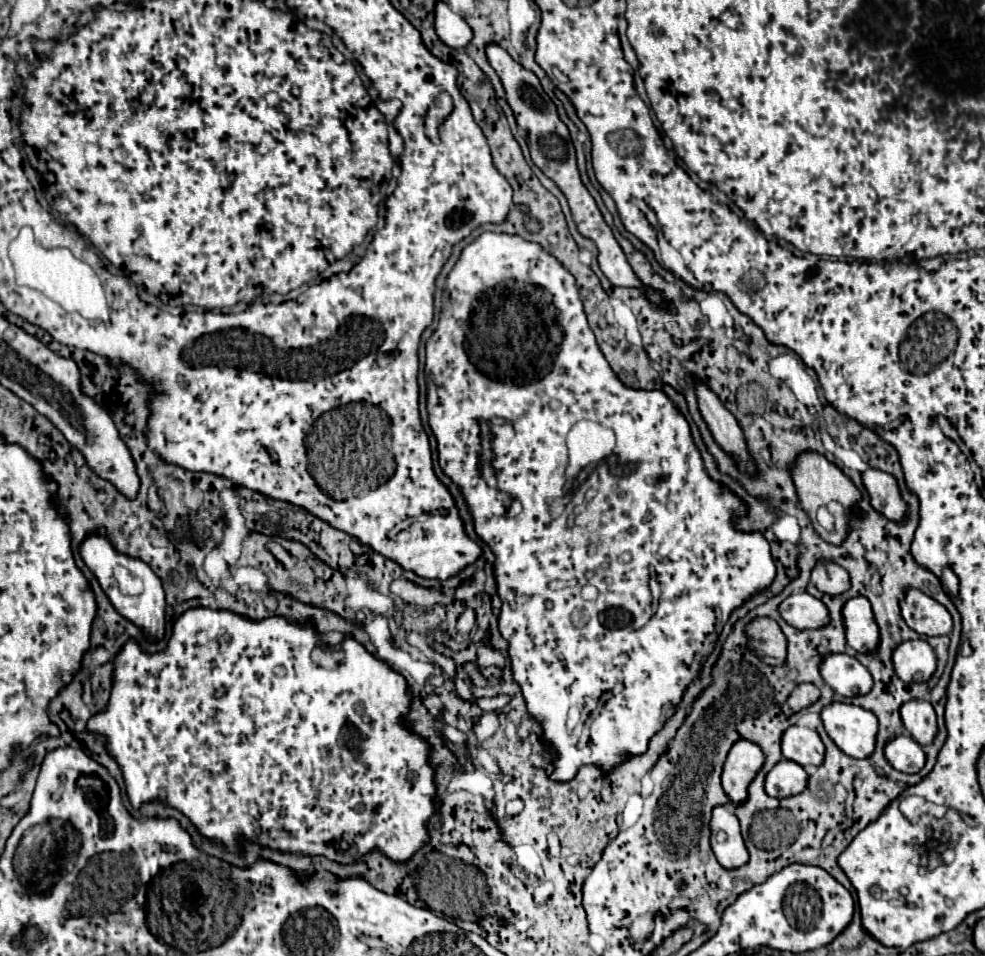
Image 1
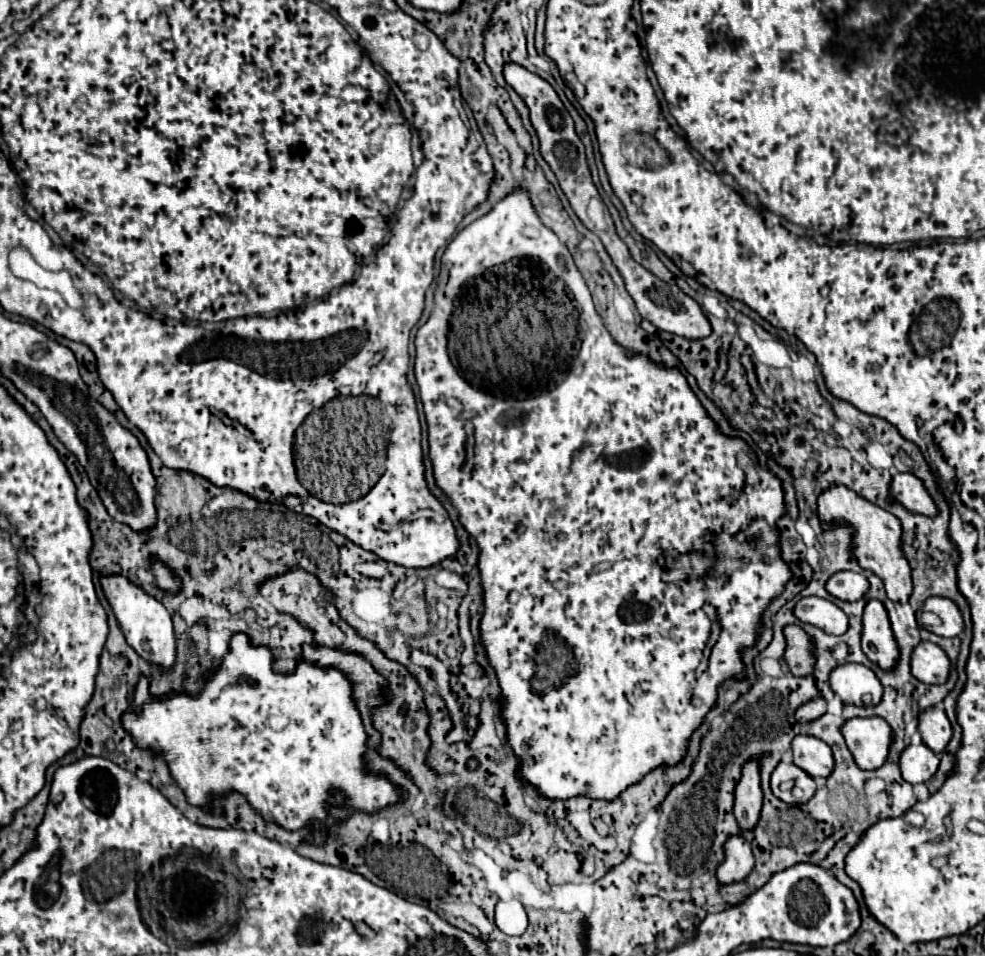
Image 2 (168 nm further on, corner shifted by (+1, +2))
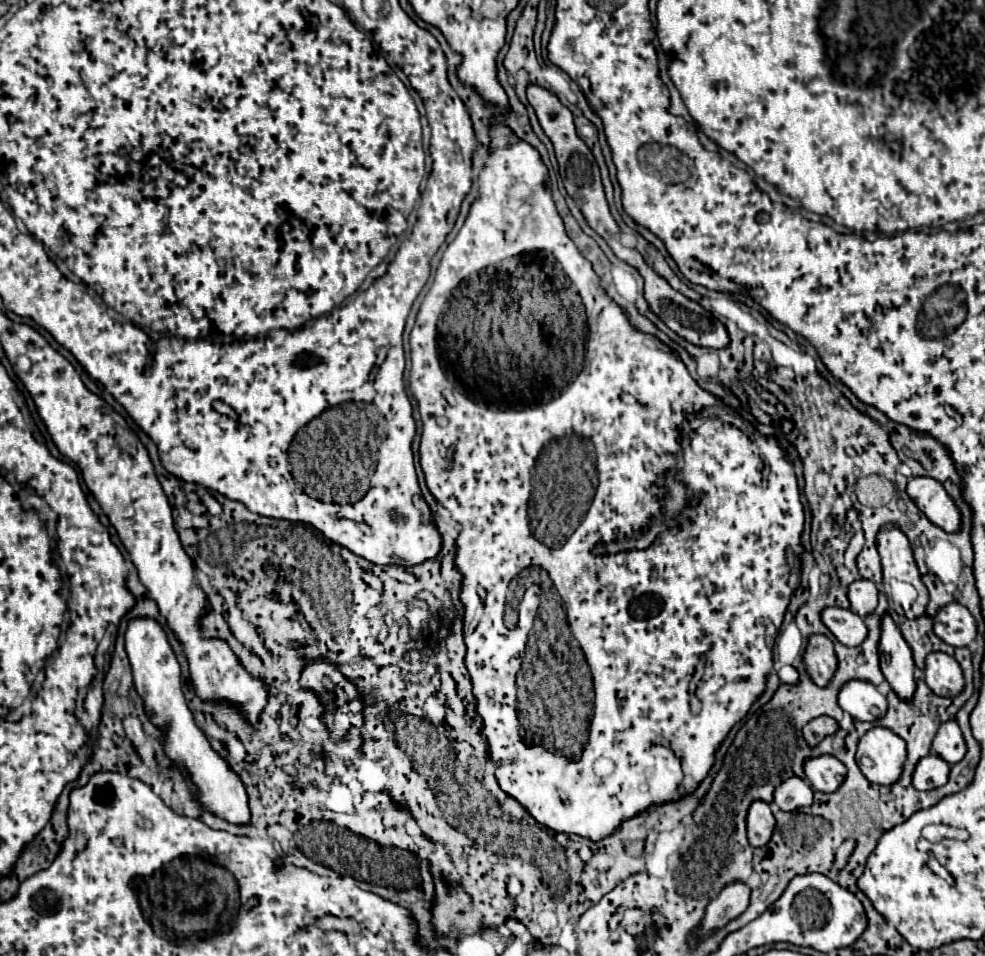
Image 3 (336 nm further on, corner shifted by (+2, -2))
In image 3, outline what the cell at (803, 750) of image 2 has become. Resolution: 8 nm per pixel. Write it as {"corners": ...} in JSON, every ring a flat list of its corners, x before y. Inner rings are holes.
{"corners":[[832,755,808,759,804,763,804,773,808,783,822,793,836,791,846,779,846,767]]}

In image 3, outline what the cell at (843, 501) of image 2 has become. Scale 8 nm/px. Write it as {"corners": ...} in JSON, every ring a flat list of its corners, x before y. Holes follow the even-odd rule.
{"corners":[[882,529,876,537,876,543,878,543,878,553,882,557,886,591,888,591,890,579,912,583,918,589,914,617,924,615,926,605,928,605,928,589,924,587,924,583,920,579,920,571,916,567,912,547,910,547,906,535,900,529]]}

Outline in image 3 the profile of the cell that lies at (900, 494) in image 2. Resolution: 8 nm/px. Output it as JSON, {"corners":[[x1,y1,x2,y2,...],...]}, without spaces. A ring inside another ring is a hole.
{"corners":[[914,477,908,481,908,495,934,525,948,533,956,533,960,529,962,513,940,481,932,477]]}

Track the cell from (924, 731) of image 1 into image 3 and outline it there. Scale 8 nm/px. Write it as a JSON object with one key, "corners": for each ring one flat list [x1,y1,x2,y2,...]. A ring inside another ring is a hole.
{"corners":[[954,719,940,725,940,729,936,733,936,739,934,739,934,751,944,761,948,761,950,765,958,763,960,759,964,759,966,741,964,741,962,731,960,731,960,727,958,727,958,723]]}

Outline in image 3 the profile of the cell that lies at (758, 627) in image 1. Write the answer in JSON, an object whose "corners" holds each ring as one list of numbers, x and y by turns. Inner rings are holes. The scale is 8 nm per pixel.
{"corners":[[812,635,808,641,808,649,804,653,806,669,812,681,818,687,826,687,832,681,836,671,836,653,834,645,826,635]]}

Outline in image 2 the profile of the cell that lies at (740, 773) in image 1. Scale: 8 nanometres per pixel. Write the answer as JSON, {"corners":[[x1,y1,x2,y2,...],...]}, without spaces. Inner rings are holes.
{"corners":[[749,759,741,769,741,779,735,787,735,803,733,813,741,829,753,829,763,803,763,793,759,787,759,763,757,759]]}

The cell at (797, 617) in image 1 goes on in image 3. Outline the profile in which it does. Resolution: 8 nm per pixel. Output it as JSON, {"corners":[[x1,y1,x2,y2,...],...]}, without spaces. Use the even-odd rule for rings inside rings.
{"corners":[[828,607,822,611,822,621,834,633,834,637,842,645,848,645,848,647,858,647,868,635,866,623,854,611,846,611,840,607]]}

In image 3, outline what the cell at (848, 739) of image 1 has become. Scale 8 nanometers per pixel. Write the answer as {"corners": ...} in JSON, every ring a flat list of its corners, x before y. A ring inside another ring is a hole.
{"corners":[[886,727,870,729,858,743,856,761,870,783,894,785,906,759,906,743]]}

